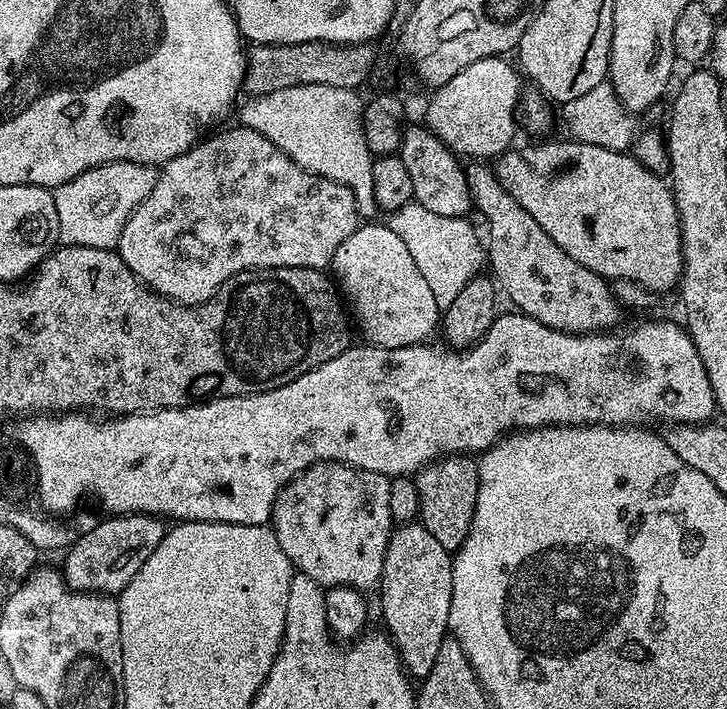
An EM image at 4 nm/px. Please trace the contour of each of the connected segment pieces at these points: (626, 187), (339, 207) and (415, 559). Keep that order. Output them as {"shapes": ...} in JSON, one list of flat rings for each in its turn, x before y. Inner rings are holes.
{"shapes":[[[565,138,548,140,545,144,532,144,521,152,509,150,495,157,494,171,498,182,574,258,582,262,586,270,594,270,605,280,632,279,648,291,663,294,677,287,684,275,684,251,680,233,680,215,676,209,676,199,672,197,669,181,661,173,651,172,642,166,635,155,603,149,602,146,589,147,586,142]],[[243,126,235,127,228,128,225,132,218,133,217,136,209,135,207,138,201,139,190,150,186,150,178,158,174,158,168,164,163,165,156,177,154,190,150,190,150,194,140,203,138,210,134,210,134,214,130,214,130,218,120,235,118,245,120,257,130,266,136,277,143,284,148,285,152,291,167,296,168,299,176,301,177,304,206,302,220,289,222,282,226,282,226,278,230,278,247,268,294,266,295,268,327,269,332,263,338,246,342,246,342,242,346,242,346,238,350,238,350,234,354,234,354,230,362,220,354,194,347,186,334,182,325,176,315,176,313,172,307,172,305,168,298,166,298,162,290,159,285,152,278,150,278,146,274,146,274,142,270,142,270,138,266,138,258,130]],[[423,524,393,527,378,585,380,612,384,615,383,627,392,637,409,677,423,678,434,670,434,658,438,658,438,650,442,650,442,642,449,635,452,558,453,553,447,552]]]}

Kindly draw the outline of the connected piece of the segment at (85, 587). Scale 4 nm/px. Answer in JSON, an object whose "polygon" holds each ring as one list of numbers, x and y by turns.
{"polygon":[[134,512,127,516,109,515,108,520,93,526,89,532,84,532,73,539,70,547,63,553,64,564,62,571,64,581,75,592,98,592,106,596,115,597,123,588,130,586,130,578,142,570,146,558,158,550,158,542,162,542,166,531,166,524,159,516,145,516,142,512]]}

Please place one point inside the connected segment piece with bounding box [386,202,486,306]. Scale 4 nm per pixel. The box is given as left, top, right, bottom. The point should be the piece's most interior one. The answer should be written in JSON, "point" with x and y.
{"point":[449,252]}

